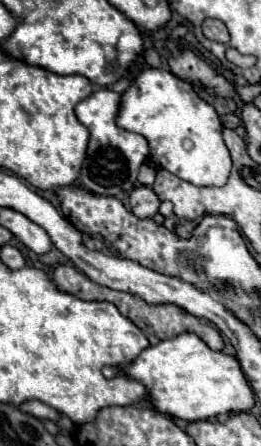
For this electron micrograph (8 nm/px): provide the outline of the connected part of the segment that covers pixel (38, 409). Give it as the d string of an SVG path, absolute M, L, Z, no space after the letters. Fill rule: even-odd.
M35 399L21 403L19 409L25 411L25 413L35 415L35 417L39 417L39 419L51 419L51 421L57 421L57 417L59 417L59 413L57 413L53 407L45 405L45 403L41 403L41 401L35 401Z

